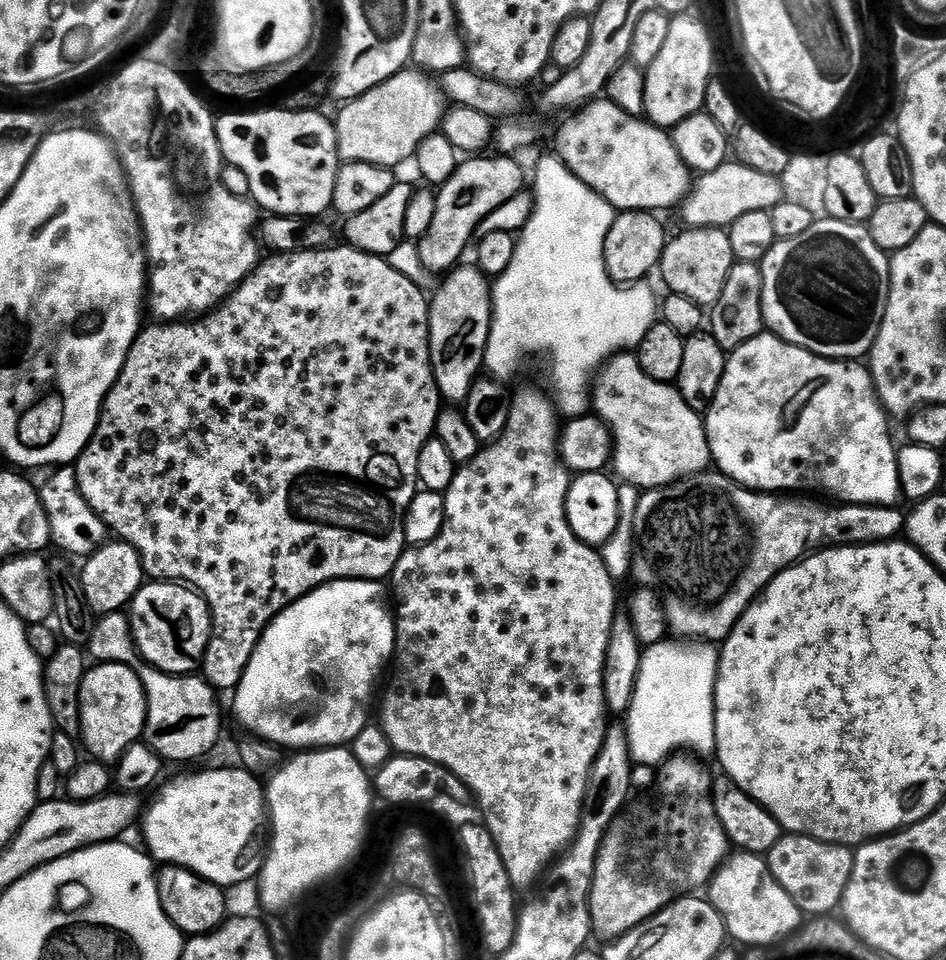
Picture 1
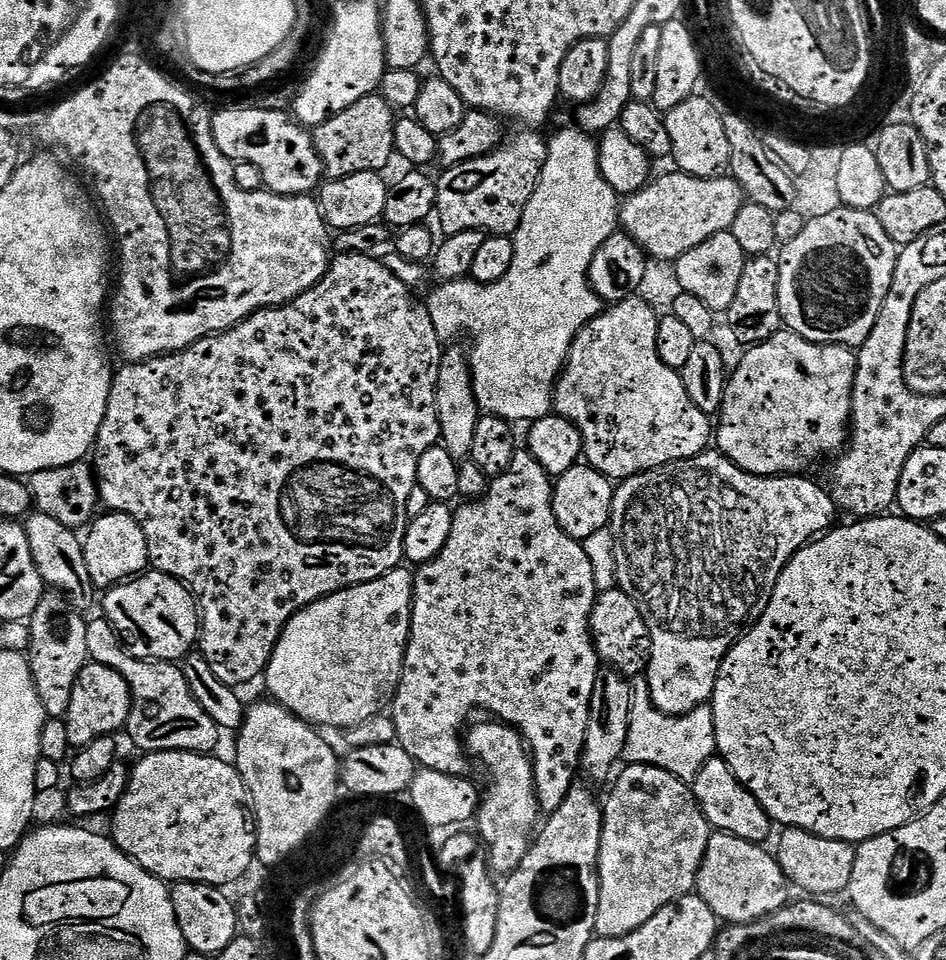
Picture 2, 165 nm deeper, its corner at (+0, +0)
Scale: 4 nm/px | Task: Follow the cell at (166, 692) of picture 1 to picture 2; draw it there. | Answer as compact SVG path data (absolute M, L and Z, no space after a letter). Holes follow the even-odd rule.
M107 618L99 619L88 620L86 650L91 663L110 666L114 670L118 670L118 674L122 674L122 678L126 678L132 691L132 709L128 715L126 733L128 732L129 738L141 748L139 751L144 754L150 752L215 753L216 747L220 744L222 730L216 725L214 718L210 718L210 714L206 714L206 710L202 710L198 698L194 698L194 694L184 677L183 667L163 660L139 660L136 656L131 656L120 637L116 635L116 631L112 629L112 623Z

